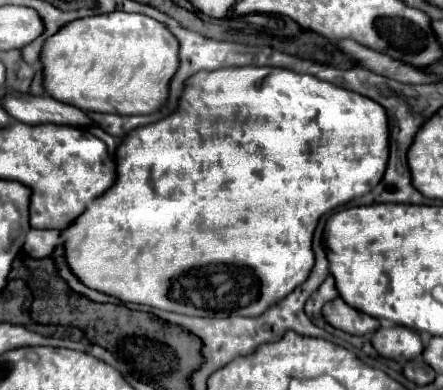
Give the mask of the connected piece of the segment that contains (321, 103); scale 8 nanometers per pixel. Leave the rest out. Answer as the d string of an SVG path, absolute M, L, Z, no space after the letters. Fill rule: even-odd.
M246 65L246 67L226 67L226 69L220 69L220 71L200 71L200 75L192 75L192 79L188 79L188 83L184 83L184 91L182 91L182 97L180 97L180 105L178 109L168 115L166 119L160 119L152 125L146 125L146 127L138 127L138 129L132 129L124 141L118 145L116 149L116 187L112 191L106 191L104 195L100 195L100 199L92 199L92 203L88 203L88 207L84 209L82 215L78 215L72 225L68 227L66 233L62 233L64 237L64 257L66 257L66 263L70 267L70 271L90 289L96 289L100 293L106 293L106 295L112 295L120 301L128 301L128 303L142 303L142 305L150 305L150 307L156 307L156 309L164 309L164 311L174 311L174 313L184 313L184 315L196 315L196 317L204 317L204 315L242 315L242 317L252 317L252 315L260 315L264 313L270 305L278 303L284 295L292 293L300 283L304 283L304 279L308 279L308 273L314 265L314 253L312 253L312 233L314 233L314 227L318 223L318 219L356 199L356 197L362 197L366 195L378 181L380 181L380 175L384 175L384 167L388 163L388 119L386 119L386 109L382 105L378 105L376 101L360 95L360 93L354 93L354 91L346 91L346 89L340 89L328 81L320 81L312 75L300 75L300 73L294 73L294 71L288 71L288 69L276 69L276 67L252 67L252 65ZM202 123L208 123L210 131L208 133L202 133ZM192 215L198 215L200 217L200 223L198 219L194 219L192 223L190 221L184 221L184 217L192 217Z

